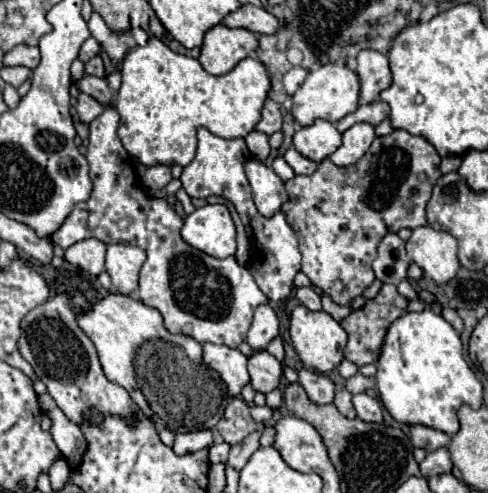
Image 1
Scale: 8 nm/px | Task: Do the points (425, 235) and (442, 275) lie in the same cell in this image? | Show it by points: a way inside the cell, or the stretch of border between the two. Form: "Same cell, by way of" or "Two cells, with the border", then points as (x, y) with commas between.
Same cell, by way of (435, 255)

